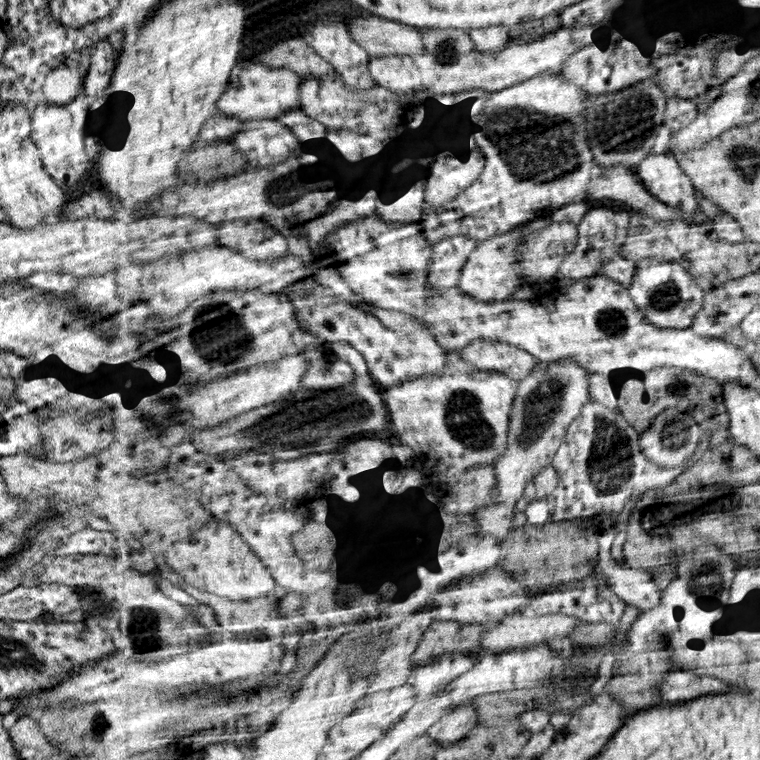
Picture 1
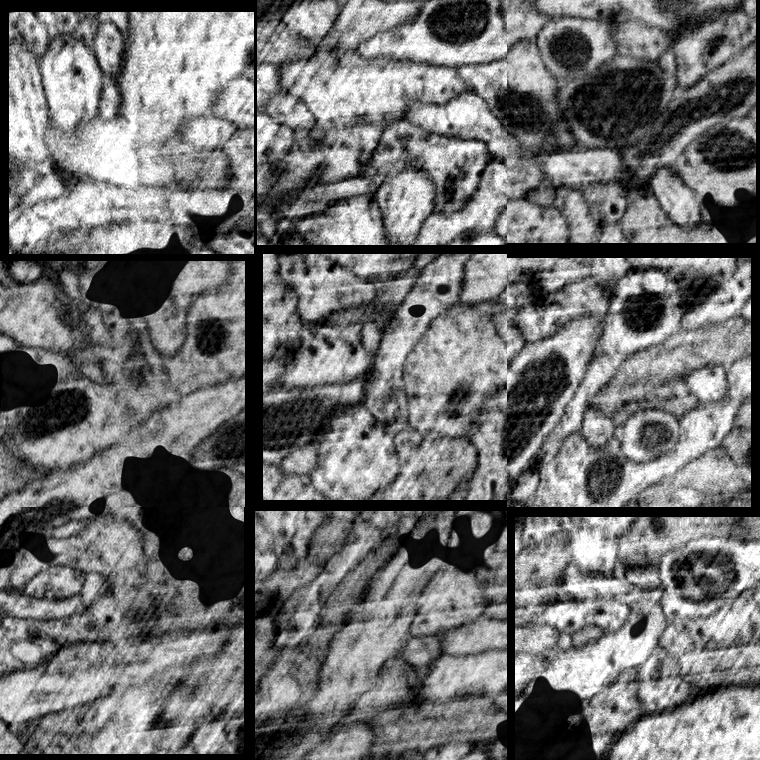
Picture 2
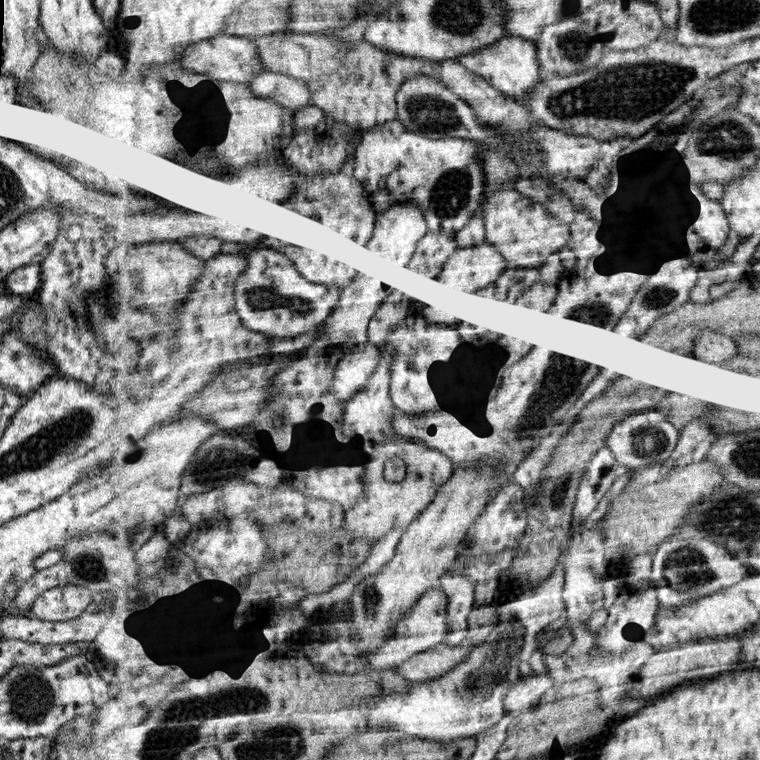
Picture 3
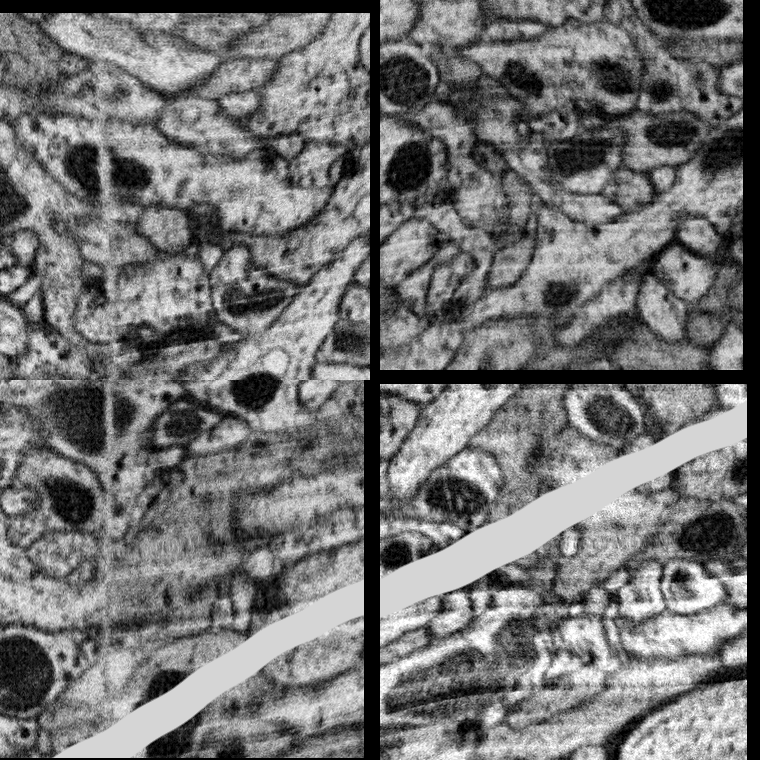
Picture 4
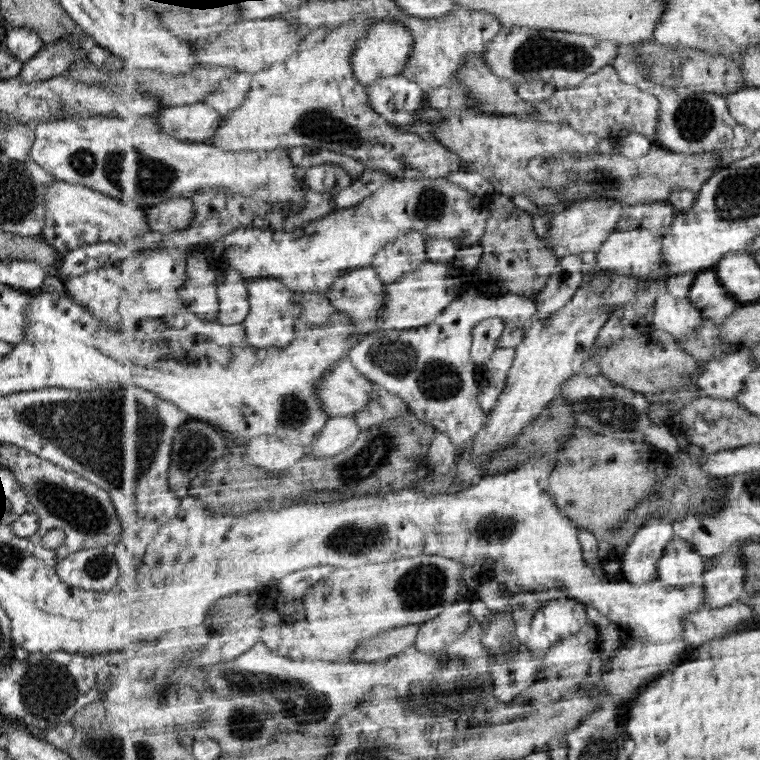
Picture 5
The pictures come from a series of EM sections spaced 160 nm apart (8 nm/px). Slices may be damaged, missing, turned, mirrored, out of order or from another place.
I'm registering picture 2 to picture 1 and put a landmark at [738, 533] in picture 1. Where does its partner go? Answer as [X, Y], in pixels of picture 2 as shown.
[744, 545]

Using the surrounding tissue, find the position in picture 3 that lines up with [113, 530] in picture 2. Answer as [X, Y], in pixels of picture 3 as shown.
[115, 559]

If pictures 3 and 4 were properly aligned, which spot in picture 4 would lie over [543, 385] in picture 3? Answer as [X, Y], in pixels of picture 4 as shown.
[512, 330]

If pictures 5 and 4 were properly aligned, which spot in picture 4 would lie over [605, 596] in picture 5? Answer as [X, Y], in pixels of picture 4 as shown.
[605, 614]

